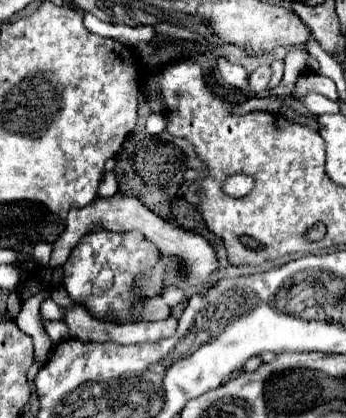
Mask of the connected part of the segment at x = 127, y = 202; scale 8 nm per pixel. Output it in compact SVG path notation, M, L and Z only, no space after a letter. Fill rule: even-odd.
M121 191L115 193L113 197L107 197L107 199L105 197L97 197L91 203L87 203L85 207L71 207L69 209L69 213L67 213L67 229L59 237L59 241L55 241L49 265L51 267L63 265L65 259L69 257L71 249L81 241L81 237L87 235L89 231L93 231L93 227L97 227L97 225L101 225L103 229L109 229L109 231L139 231L139 233L143 233L149 241L153 241L159 247L161 255L177 255L177 257L181 257L185 261L183 265L187 267L187 277L189 277L189 281L193 285L209 283L211 281L211 273L219 267L213 247L201 235L179 227L173 219L163 219L163 217L155 215L137 197L121 193Z

